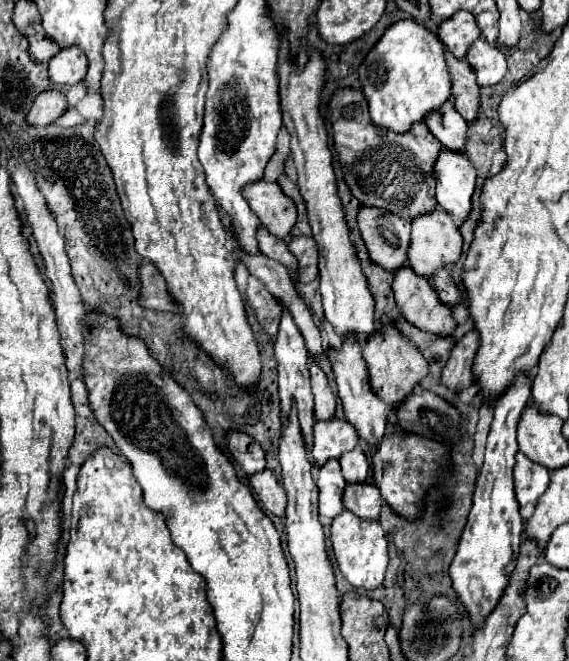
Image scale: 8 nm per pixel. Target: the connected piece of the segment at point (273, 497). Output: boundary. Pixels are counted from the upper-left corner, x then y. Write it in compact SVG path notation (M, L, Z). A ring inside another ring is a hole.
M263 469L255 475L249 475L247 481L249 481L249 487L253 489L253 493L257 495L257 499L263 501L265 511L275 513L277 517L285 515L285 503L287 503L285 491L269 469Z

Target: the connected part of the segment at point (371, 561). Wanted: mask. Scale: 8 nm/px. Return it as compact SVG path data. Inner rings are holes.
M343 511L333 519L331 525L331 551L333 557L343 573L343 577L353 585L353 587L363 587L363 589L377 589L383 583L385 567L387 567L387 539L385 531L377 521L363 521L355 519L351 511Z

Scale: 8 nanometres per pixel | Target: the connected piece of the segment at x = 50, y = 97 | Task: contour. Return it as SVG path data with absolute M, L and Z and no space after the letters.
M43 91L33 101L25 121L31 125L49 125L67 109L67 101L59 91Z

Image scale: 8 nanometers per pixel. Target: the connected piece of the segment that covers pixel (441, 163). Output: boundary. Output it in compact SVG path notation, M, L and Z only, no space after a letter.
M441 149L435 161L435 181L437 181L437 203L459 221L463 221L471 211L471 195L475 191L477 171L465 153Z

